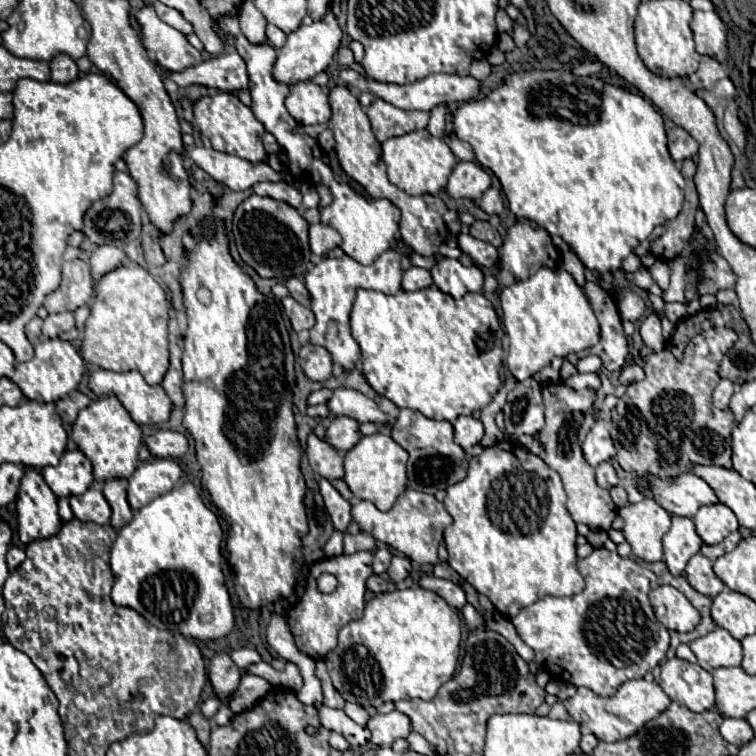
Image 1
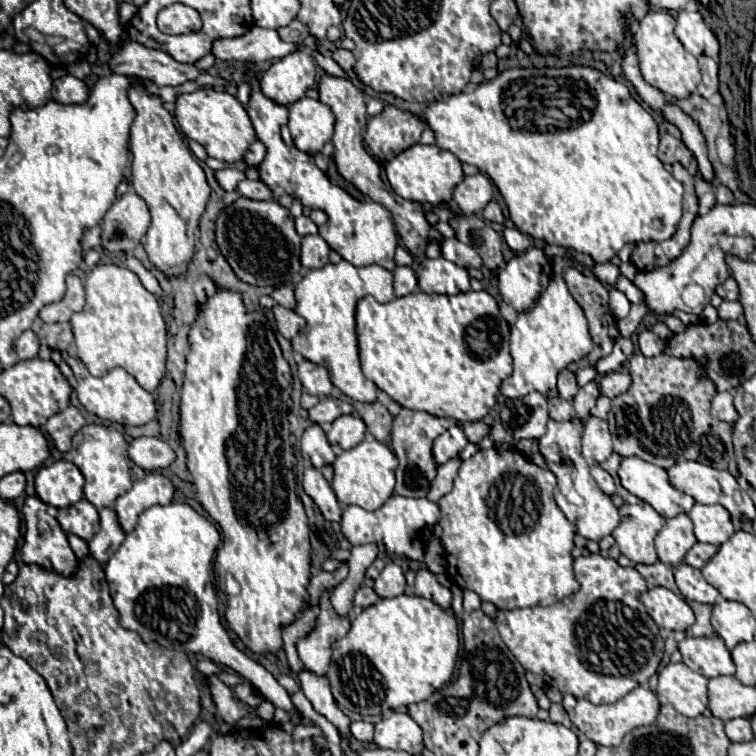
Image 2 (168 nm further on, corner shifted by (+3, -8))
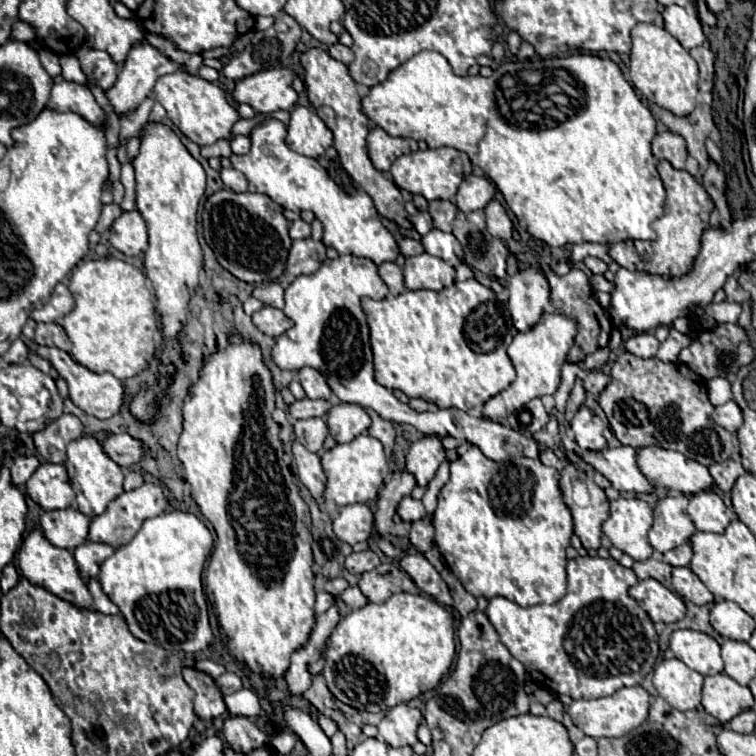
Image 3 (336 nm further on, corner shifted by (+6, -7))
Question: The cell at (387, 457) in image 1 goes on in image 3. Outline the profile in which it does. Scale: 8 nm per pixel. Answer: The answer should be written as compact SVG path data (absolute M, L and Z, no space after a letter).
M358 435L350 443L338 443L330 451L320 451L322 469L326 475L324 497L334 501L336 505L352 505L352 503L370 503L376 501L380 487L388 475L388 463L384 457L382 443L370 435Z

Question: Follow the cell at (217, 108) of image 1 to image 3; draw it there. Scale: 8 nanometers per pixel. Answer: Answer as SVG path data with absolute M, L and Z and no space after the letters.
M186 71L162 75L154 85L156 101L166 109L170 121L194 143L200 147L212 145L218 139L230 139L232 125L240 119L236 109L228 103L226 93L216 85L198 75L190 75Z

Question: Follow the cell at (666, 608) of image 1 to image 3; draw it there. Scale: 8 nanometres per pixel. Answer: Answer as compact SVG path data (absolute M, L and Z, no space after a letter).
M644 579L638 585L630 587L628 593L650 615L654 623L674 623L686 615L684 601L656 579Z

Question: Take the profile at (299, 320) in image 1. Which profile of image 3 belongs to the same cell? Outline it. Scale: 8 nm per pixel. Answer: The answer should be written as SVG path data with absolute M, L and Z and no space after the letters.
M262 307L258 313L252 315L252 321L254 325L270 335L270 337L280 337L282 333L286 333L294 323L290 323L290 319L282 313L282 309L276 309L276 307Z

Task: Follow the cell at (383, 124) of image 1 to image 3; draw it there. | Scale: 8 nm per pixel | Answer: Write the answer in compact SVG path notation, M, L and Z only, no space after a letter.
M374 127L368 133L368 153L378 171L388 171L390 165L406 153L418 151L418 143L414 139L390 137L384 129Z

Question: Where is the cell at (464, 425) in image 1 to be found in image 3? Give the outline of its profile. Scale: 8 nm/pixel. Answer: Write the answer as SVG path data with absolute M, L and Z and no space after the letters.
M422 437L412 443L406 455L406 471L416 477L420 487L426 487L444 461L444 447L440 437Z

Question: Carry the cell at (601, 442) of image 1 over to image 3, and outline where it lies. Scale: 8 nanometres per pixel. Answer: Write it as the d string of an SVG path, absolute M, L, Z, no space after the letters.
M582 405L578 409L578 413L574 415L574 419L570 421L570 429L576 437L576 443L582 449L590 449L590 451L598 451L602 447L606 447L606 439L602 435L604 431L604 421L586 405Z

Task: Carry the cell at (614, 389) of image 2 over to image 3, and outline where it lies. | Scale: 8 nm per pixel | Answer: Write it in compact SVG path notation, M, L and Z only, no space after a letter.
M588 371L584 381L582 381L582 385L584 385L584 389L590 395L598 395L606 387L608 381L610 381L610 377L606 373L602 373L602 371Z

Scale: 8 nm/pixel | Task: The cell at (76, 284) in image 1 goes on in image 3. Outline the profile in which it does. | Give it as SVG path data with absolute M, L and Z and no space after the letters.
M64 279L62 283L58 283L50 295L50 299L34 309L30 313L30 317L36 321L36 323L48 323L48 321L60 321L64 315L68 315L70 311L74 309L74 297L70 295L68 291L68 279Z

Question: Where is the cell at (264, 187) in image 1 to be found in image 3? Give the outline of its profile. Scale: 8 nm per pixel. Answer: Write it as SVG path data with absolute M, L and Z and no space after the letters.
M224 167L224 169L220 169L220 179L224 181L226 187L230 187L230 189L236 191L236 193L242 193L242 191L248 189L246 177L244 177L240 171L236 171L234 167Z

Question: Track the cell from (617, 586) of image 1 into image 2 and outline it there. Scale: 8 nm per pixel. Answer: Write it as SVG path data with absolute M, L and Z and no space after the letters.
M601 554L581 556L575 560L573 568L575 576L581 576L579 592L553 606L499 610L495 624L505 646L515 654L525 670L539 674L547 684L557 686L563 694L573 694L575 698L585 698L593 704L613 704L633 688L647 684L663 658L663 638L641 602L647 582L635 568L623 568L617 560L603 558Z

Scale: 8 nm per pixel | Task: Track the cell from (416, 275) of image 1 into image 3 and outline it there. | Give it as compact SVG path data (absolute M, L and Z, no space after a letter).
M388 261L388 263L378 265L378 273L380 273L382 281L388 285L392 295L400 295L406 289L404 287L404 279L402 279L402 269L396 263Z

